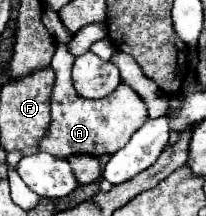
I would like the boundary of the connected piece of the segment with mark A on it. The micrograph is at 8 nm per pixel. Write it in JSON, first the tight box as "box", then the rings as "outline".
{"box":[38,42,148,160],"outline":[[[58,42],[56,54],[50,64],[50,68],[56,74],[54,88],[52,88],[52,102],[50,102],[52,120],[46,130],[46,136],[42,136],[38,144],[38,152],[48,152],[62,160],[74,154],[90,154],[90,156],[114,154],[116,150],[126,146],[130,136],[148,120],[146,106],[140,100],[140,96],[126,84],[120,84],[116,92],[100,100],[86,100],[78,96],[72,86],[72,76],[70,76],[72,64],[74,64],[74,56],[70,54],[68,44]]]}

